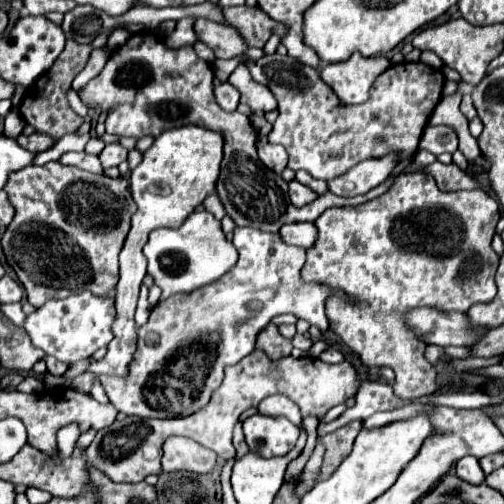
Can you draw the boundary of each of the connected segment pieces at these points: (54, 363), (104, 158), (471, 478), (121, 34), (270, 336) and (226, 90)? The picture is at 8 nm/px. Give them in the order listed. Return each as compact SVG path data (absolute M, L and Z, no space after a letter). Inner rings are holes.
M45 356L47 371L55 376L63 375L69 368L70 364L62 362L53 356Z
M107 144L107 146L103 148L103 152L99 154L99 160L101 160L103 168L119 166L125 158L127 158L127 150L125 150L121 144Z
M471 456L461 458L455 464L455 472L457 472L459 478L463 478L469 484L481 484L485 480L485 474L483 474L483 470L479 466L479 460L477 458L471 458Z
M115 30L111 36L109 36L109 42L107 42L107 46L109 46L109 50L117 50L119 46L123 46L125 42L127 42L127 38L129 38L131 34L129 32L125 32L125 30Z
M269 324L257 334L257 346L255 348L263 350L269 358L277 360L277 358L289 356L293 350L293 344L291 344L291 340L287 340L285 336L279 334L275 324Z
M229 82L219 84L219 86L215 88L215 98L217 98L217 104L219 104L223 110L227 110L227 112L237 110L239 92L237 92Z

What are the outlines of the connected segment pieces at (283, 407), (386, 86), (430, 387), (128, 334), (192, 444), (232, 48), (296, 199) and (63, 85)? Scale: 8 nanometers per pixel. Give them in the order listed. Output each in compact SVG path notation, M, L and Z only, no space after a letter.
M269 396L259 404L259 412L263 414L281 414L285 418L291 418L291 422L295 422L295 426L301 426L301 414L299 414L299 406L295 406L295 402L291 402L287 396Z
M269 54L259 60L245 58L243 64L249 68L251 78L263 86L267 86L273 96L277 98L279 116L273 124L273 130L267 134L267 140L271 144L281 144L287 154L289 162L287 166L291 170L307 170L313 178L319 180L331 180L335 176L345 174L355 164L367 160L367 158L381 158L389 152L399 152L399 162L407 160L413 164L413 156L421 138L421 132L429 120L429 114L437 106L441 98L441 88L445 82L445 76L441 70L435 70L423 62L401 62L391 66L385 74L381 74L375 84L371 86L371 98L365 104L359 106L341 106L333 94L327 94L327 86L319 78L319 72L315 68L309 68L301 62L297 62L291 56L279 56Z
M423 172L399 174L385 194L365 204L329 208L317 218L315 224L319 228L319 238L307 252L301 278L305 282L323 282L345 292L345 298L337 296L327 302L331 330L361 356L363 364L393 368L395 396L415 400L429 396L437 388L437 372L435 366L423 356L427 346L415 340L415 336L403 326L403 314L421 306L431 306L445 312L467 312L473 304L491 302L497 294L495 270L499 266L499 256L491 248L497 222L499 204L483 190L441 192L435 180Z
M195 124L171 128L159 134L153 140L153 146L143 152L141 164L131 172L129 188L133 192L133 198L137 202L137 212L131 220L131 230L127 234L127 240L123 244L123 250L119 254L121 264L121 278L117 282L117 318L115 326L111 326L111 332L115 338L107 346L107 354L101 360L91 362L89 372L95 376L125 376L129 370L129 362L135 352L137 344L137 330L133 322L139 286L145 278L147 260L141 252L143 244L147 242L147 236L151 230L167 226L177 228L185 222L185 218L215 190L215 182L219 176L219 166L223 160L223 136L205 128L199 128Z
M173 436L163 442L163 458L161 468L163 472L177 472L177 470L189 470L205 474L215 466L217 454L199 442L183 436Z
M197 18L195 22L195 34L197 38L207 44L217 58L241 58L247 50L247 44L243 42L243 36L229 26L215 24L207 18Z
M291 180L291 182L289 182L289 198L291 198L293 206L305 206L305 204L313 202L317 196L319 196L317 192L305 188L305 186L299 184L297 180Z
M67 40L65 50L59 54L59 58L57 58L55 64L51 66L51 70L49 70L47 74L43 74L43 78L39 78L39 80L35 82L35 86L29 86L29 88L27 88L27 94L25 94L23 100L21 100L19 112L21 112L23 120L25 120L29 126L33 126L37 132L49 134L49 136L53 136L55 140L59 140L59 138L65 136L65 134L73 134L73 132L83 124L83 118L77 116L77 114L73 112L73 108L69 106L67 92L69 92L69 88L71 88L73 78L85 68L91 50L93 50L91 46L85 46L85 44L77 44L77 42L73 42L73 40Z

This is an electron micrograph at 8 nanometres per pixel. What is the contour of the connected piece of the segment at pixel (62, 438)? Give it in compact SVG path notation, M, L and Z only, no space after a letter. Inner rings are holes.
M69 424L67 427L58 430L57 445L62 459L66 459L72 454L80 435L81 432L77 424Z

